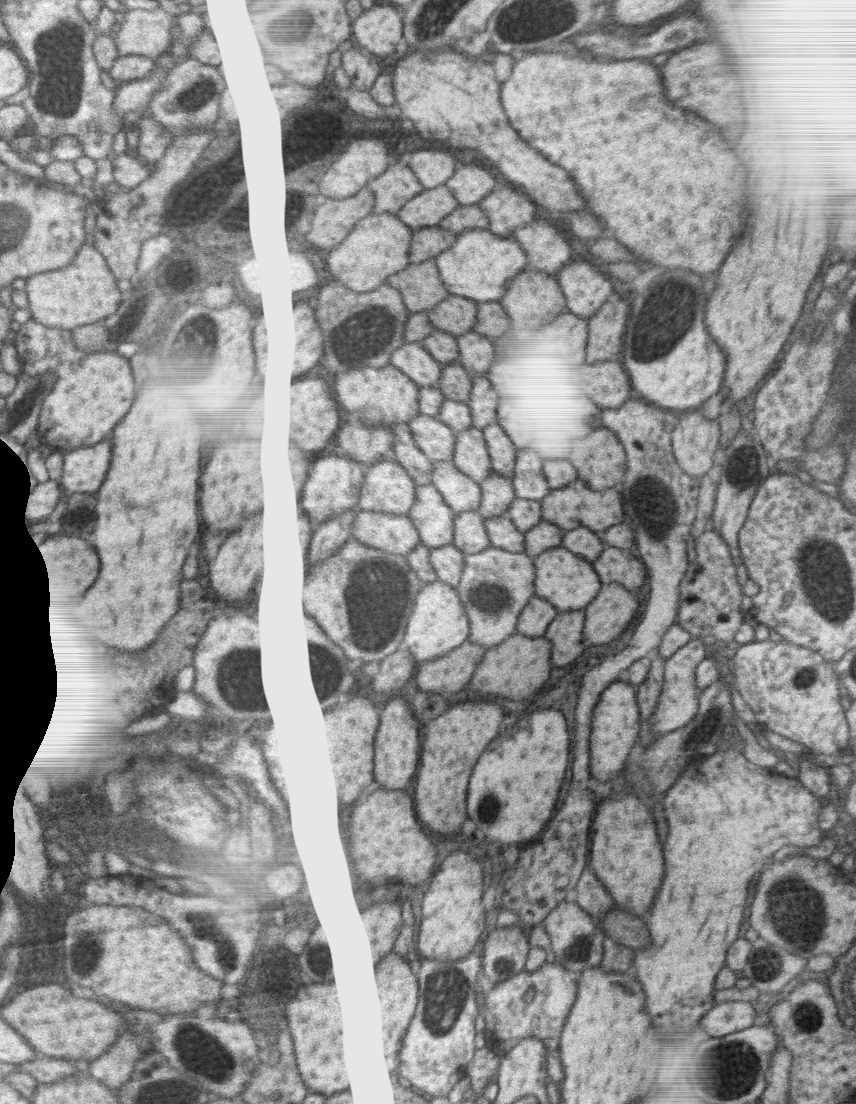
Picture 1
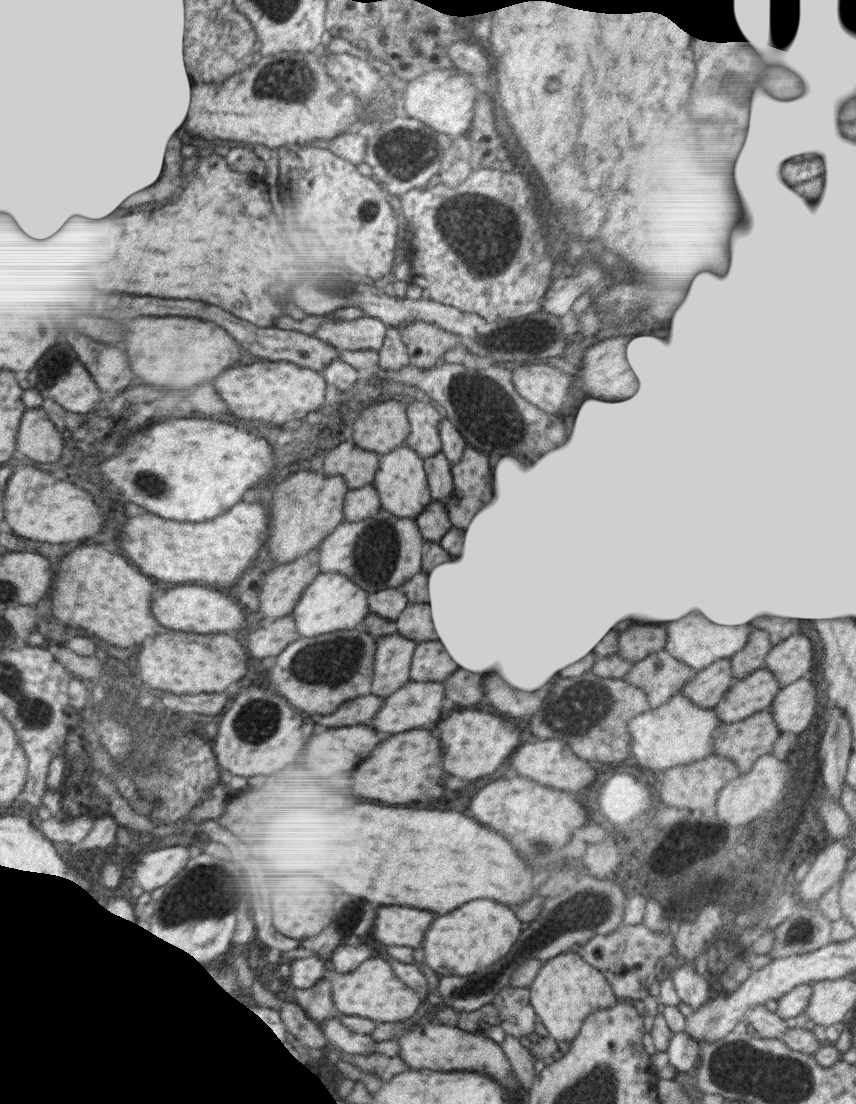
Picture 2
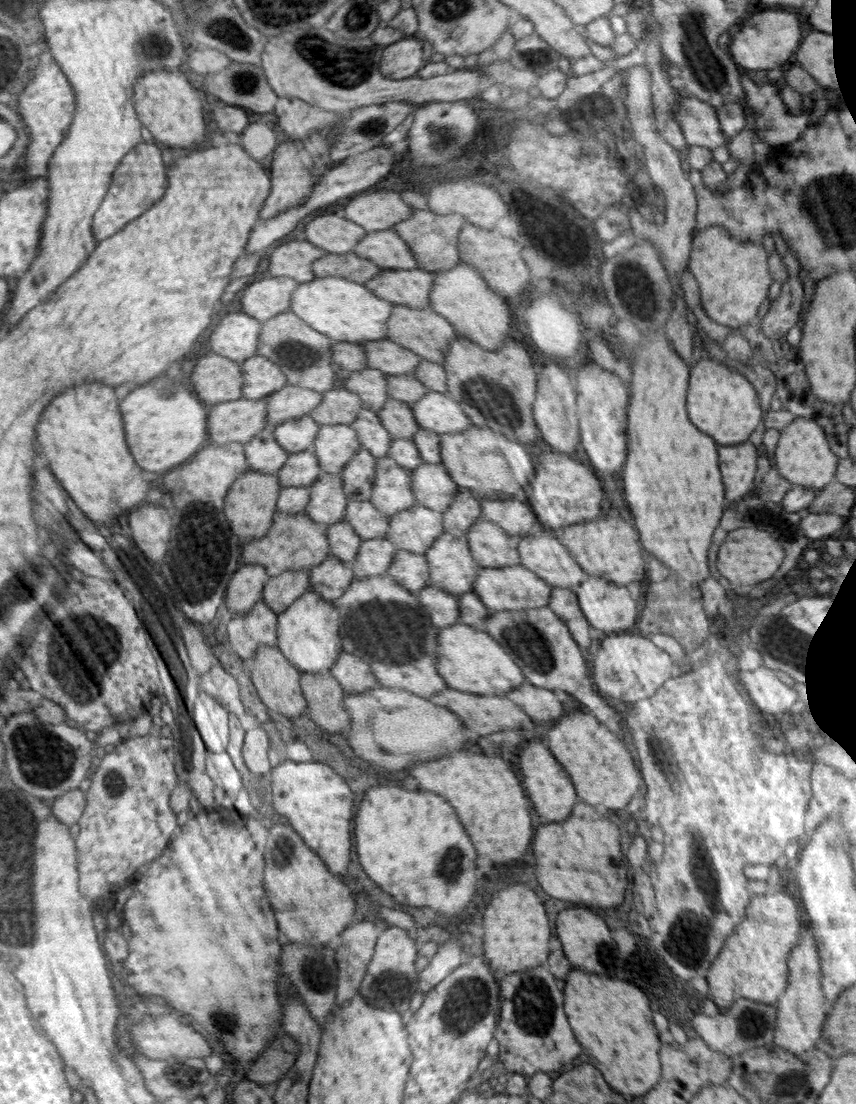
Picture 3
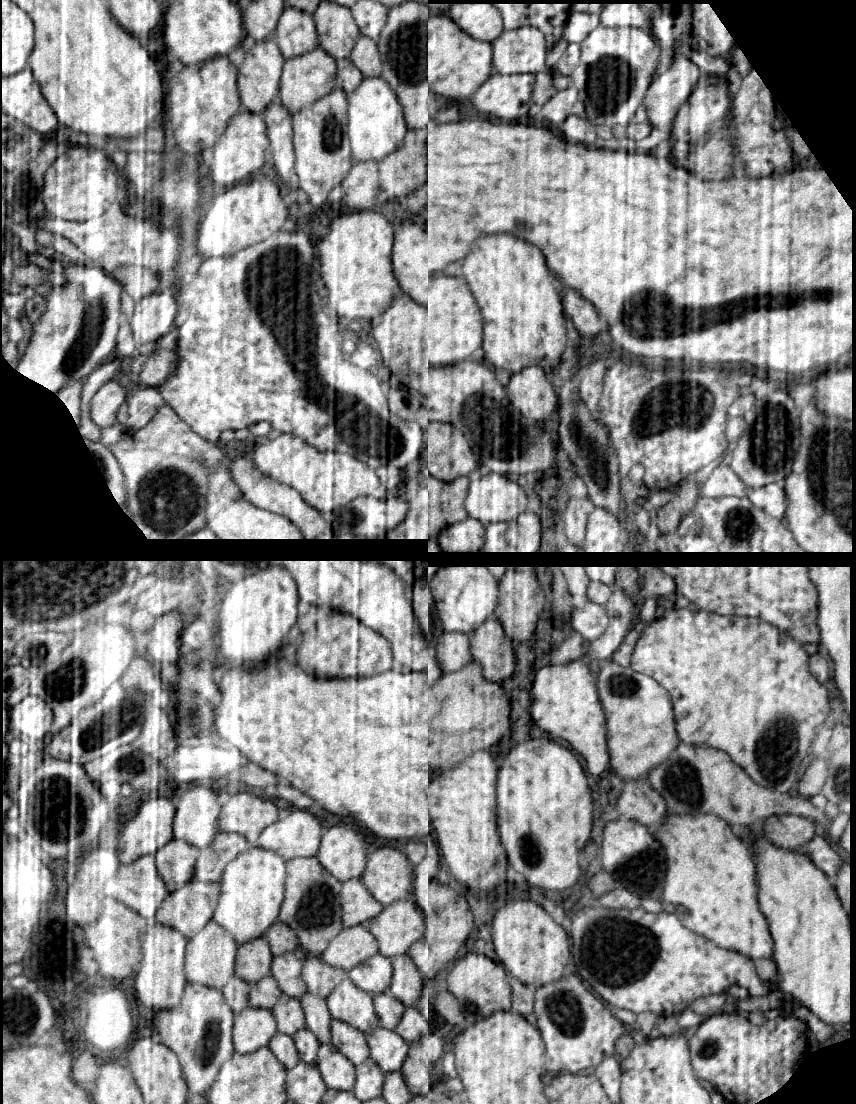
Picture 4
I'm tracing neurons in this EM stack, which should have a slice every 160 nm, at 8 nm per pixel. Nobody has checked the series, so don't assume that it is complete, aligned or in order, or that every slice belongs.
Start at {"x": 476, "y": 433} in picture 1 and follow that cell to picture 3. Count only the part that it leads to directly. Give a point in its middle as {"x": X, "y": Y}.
{"x": 389, "y": 495}

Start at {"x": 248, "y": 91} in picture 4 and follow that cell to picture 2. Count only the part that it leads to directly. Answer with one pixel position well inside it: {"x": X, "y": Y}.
{"x": 413, "y": 704}

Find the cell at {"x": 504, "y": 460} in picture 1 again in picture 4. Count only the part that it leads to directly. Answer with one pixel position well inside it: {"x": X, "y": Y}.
{"x": 350, "y": 1041}

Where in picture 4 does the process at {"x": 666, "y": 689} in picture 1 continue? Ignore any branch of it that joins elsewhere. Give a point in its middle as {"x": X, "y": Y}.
{"x": 603, "y": 547}

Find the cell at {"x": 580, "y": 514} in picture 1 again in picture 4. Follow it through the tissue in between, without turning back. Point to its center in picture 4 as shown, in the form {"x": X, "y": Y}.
{"x": 429, "y": 505}

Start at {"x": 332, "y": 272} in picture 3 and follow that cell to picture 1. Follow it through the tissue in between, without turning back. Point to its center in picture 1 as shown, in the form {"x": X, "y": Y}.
{"x": 464, "y": 218}

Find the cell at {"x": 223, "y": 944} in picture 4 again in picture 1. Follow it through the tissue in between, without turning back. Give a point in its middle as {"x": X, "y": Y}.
{"x": 421, "y": 285}

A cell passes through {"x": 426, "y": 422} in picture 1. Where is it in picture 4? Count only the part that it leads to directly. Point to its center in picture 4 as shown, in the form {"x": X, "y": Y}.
{"x": 306, "y": 1087}

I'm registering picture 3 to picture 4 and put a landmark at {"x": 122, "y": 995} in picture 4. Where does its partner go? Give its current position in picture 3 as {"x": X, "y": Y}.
{"x": 533, "y": 327}

